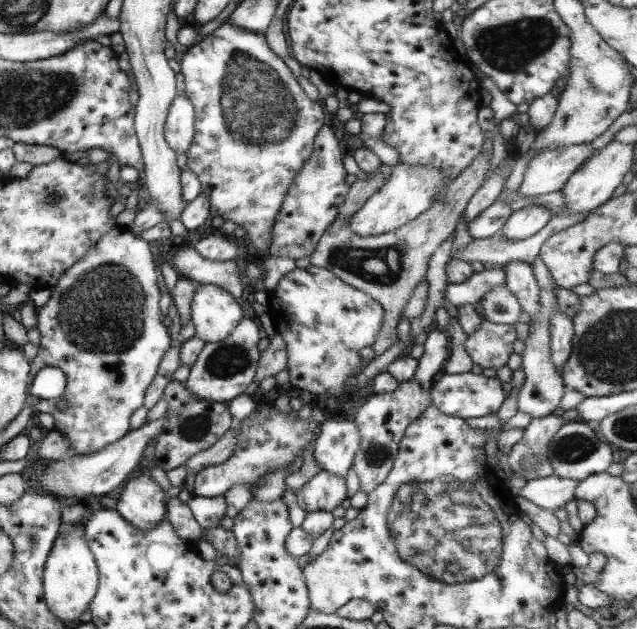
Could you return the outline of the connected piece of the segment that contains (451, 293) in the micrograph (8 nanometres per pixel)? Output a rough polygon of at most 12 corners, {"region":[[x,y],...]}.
{"region":[[504,265],[448,283],[449,305],[476,305],[492,287],[504,285]]}

